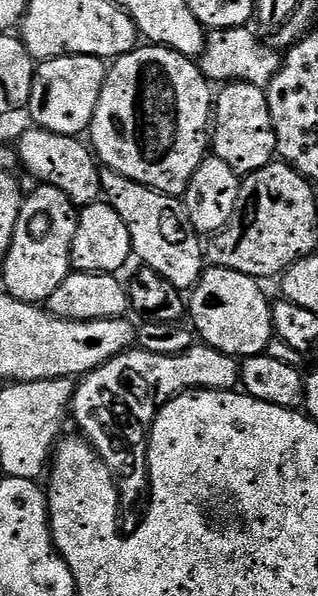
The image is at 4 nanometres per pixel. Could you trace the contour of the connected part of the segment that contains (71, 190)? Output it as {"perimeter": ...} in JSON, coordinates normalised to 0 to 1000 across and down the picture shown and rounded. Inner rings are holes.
{"perimeter":[[[97,215],[63,232],[57,243],[57,263],[63,277],[82,287],[91,285],[116,300],[116,307],[142,312],[167,312],[195,322],[245,349],[261,349],[286,339],[311,339],[321,332],[314,317],[314,287],[305,267],[292,253],[274,243],[252,240],[255,233],[208,225],[173,225],[154,218]]]}

